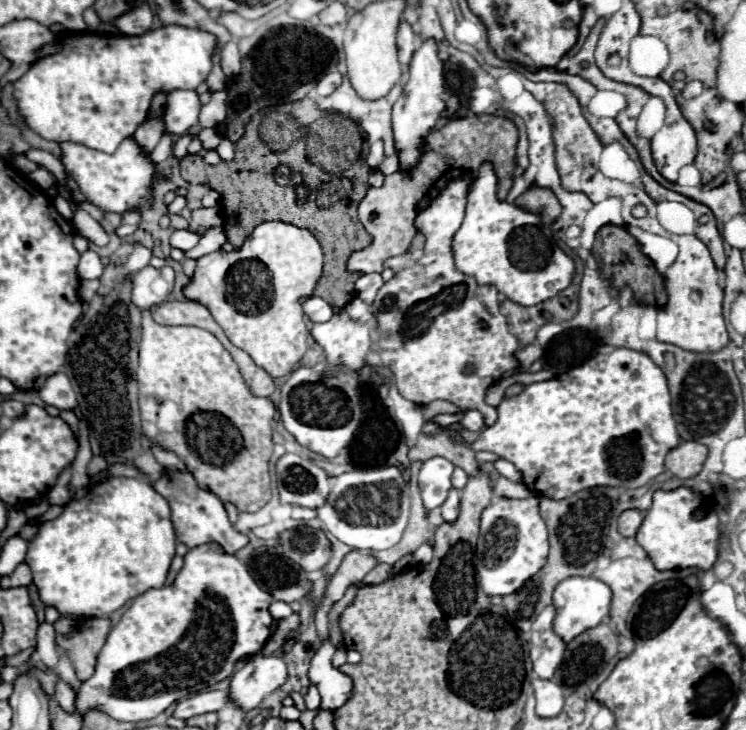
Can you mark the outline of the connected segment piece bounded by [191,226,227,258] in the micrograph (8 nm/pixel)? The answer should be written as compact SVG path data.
M217 226L217 228L207 230L205 236L199 240L199 244L191 250L191 258L199 258L199 256L203 256L203 254L209 254L209 252L219 250L225 240L227 240L227 236L225 236L223 226Z

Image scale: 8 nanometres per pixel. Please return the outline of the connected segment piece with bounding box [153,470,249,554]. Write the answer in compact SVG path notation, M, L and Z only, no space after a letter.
M165 470L165 474L153 484L153 488L169 502L171 508L171 522L177 534L177 540L181 544L185 544L187 548L197 548L201 544L221 544L221 548L225 548L225 552L233 554L237 550L241 550L249 540L245 534L237 532L229 518L227 512L223 508L223 502L219 500L219 496L213 496L213 492L201 488L197 484L197 480L193 480L191 472L181 472L181 470Z

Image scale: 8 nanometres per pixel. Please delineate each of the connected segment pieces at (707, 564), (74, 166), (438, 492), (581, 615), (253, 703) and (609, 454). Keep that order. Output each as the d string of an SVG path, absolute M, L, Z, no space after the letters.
M681 486L673 492L657 490L653 494L653 504L637 530L635 540L661 572L683 568L709 570L717 560L719 534L719 516L713 510L713 502L709 498L701 498L691 488Z
M127 138L121 142L115 154L103 154L97 150L91 150L81 144L61 144L63 150L63 166L67 172L71 172L81 188L81 192L87 196L91 204L95 204L101 210L117 212L121 214L127 208L149 208L149 192L151 192L151 180L155 174L155 164L149 160L149 156L139 148L133 138Z
M433 456L423 462L419 470L419 488L421 498L427 508L437 508L445 502L447 492L451 488L453 464L441 456Z
M573 576L569 580L563 580L553 592L553 606L557 610L557 616L553 620L553 632L557 632L557 636L561 636L565 644L569 644L573 636L579 636L581 632L587 632L589 628L595 628L599 622L603 622L603 618L609 614L609 604L611 590L597 578Z
M253 654L249 662L231 676L229 702L239 710L249 712L257 708L269 692L279 688L285 678L287 668L281 656Z
M627 348L597 354L593 360L587 360L565 374L525 386L519 396L503 400L497 406L497 414L497 422L491 428L485 428L485 432L481 432L481 436L469 446L475 452L487 450L509 460L521 472L523 484L533 494L549 496L551 500L563 500L583 488L595 486L613 486L623 490L645 486L663 472L667 452L681 444L671 414L671 396L663 370L647 354Z

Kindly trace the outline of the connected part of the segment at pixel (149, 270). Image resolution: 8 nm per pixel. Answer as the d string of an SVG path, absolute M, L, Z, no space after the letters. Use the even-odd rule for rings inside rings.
M145 266L133 276L133 288L131 288L133 304L141 310L163 304L173 290L173 278L175 274L169 266L163 266L159 270L153 266Z

